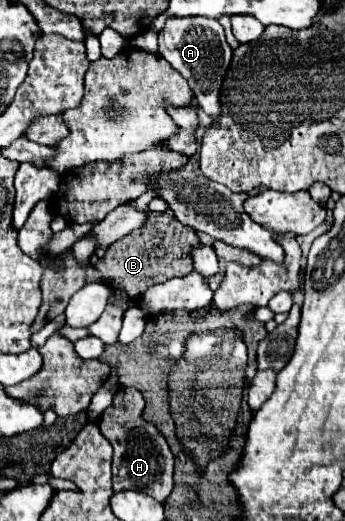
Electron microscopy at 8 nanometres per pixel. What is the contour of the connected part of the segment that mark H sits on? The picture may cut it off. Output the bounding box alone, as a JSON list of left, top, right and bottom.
[97,388,173,502]

